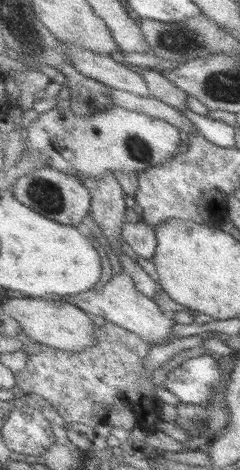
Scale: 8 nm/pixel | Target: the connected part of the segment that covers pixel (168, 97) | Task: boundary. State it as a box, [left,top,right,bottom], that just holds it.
[137,68,188,112]

